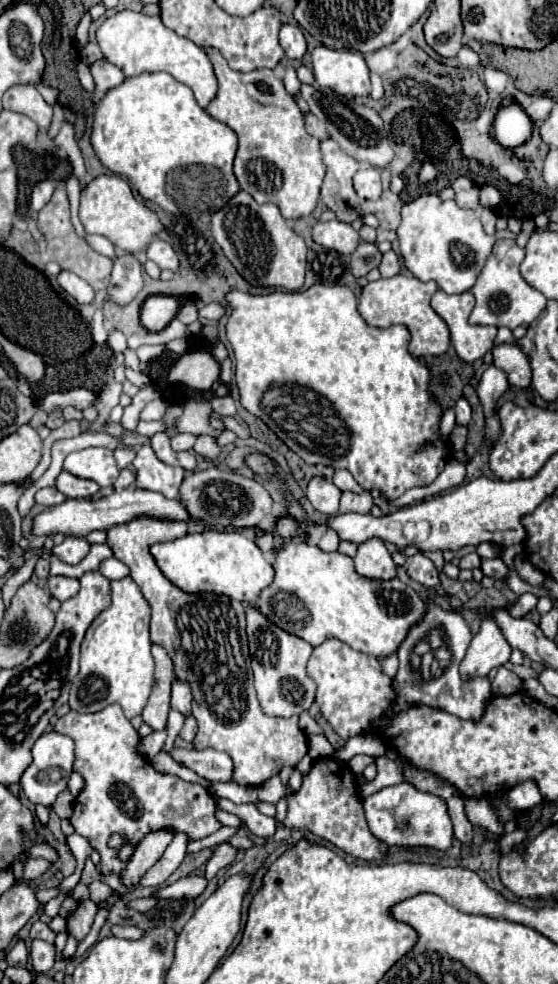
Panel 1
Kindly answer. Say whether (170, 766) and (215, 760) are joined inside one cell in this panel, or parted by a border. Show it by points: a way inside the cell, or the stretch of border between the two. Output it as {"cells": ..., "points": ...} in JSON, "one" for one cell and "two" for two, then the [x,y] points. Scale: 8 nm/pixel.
{"cells":"two","points":[[169,752],[169,755],[177,763],[187,767],[187,769],[191,769],[199,777],[209,781]]}

